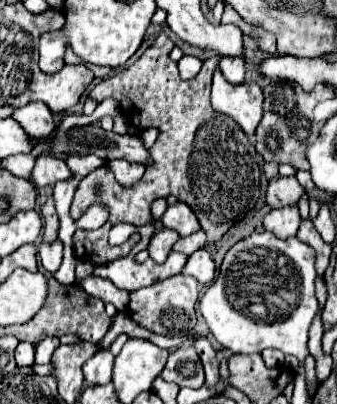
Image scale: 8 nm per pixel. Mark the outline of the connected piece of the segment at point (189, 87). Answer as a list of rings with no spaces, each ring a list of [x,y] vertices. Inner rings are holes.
[[[160,35],[134,65],[114,77],[104,79],[90,91],[90,97],[96,101],[114,97],[120,103],[122,115],[130,125],[158,127],[160,137],[150,149],[152,163],[146,165],[144,177],[134,187],[120,187],[108,167],[98,167],[80,181],[70,207],[70,217],[74,221],[80,219],[94,203],[104,203],[110,209],[110,219],[104,227],[96,231],[74,233],[74,253],[82,261],[90,261],[92,265],[104,265],[114,259],[126,257],[140,241],[140,234],[132,234],[120,247],[110,247],[108,231],[116,223],[132,223],[138,227],[138,221],[144,221],[139,226],[151,221],[153,217],[150,207],[158,197],[180,195],[180,201],[188,203],[194,209],[200,225],[208,235],[208,243],[220,241],[222,235],[234,223],[238,223],[258,201],[258,153],[250,139],[244,135],[244,131],[236,125],[236,121],[232,121],[232,117],[228,115],[216,113],[210,105],[212,77],[220,57],[206,59],[196,79],[182,81],[176,63],[168,57],[174,47],[174,43],[166,35]],[[96,187],[102,187],[102,193],[96,193]]]

